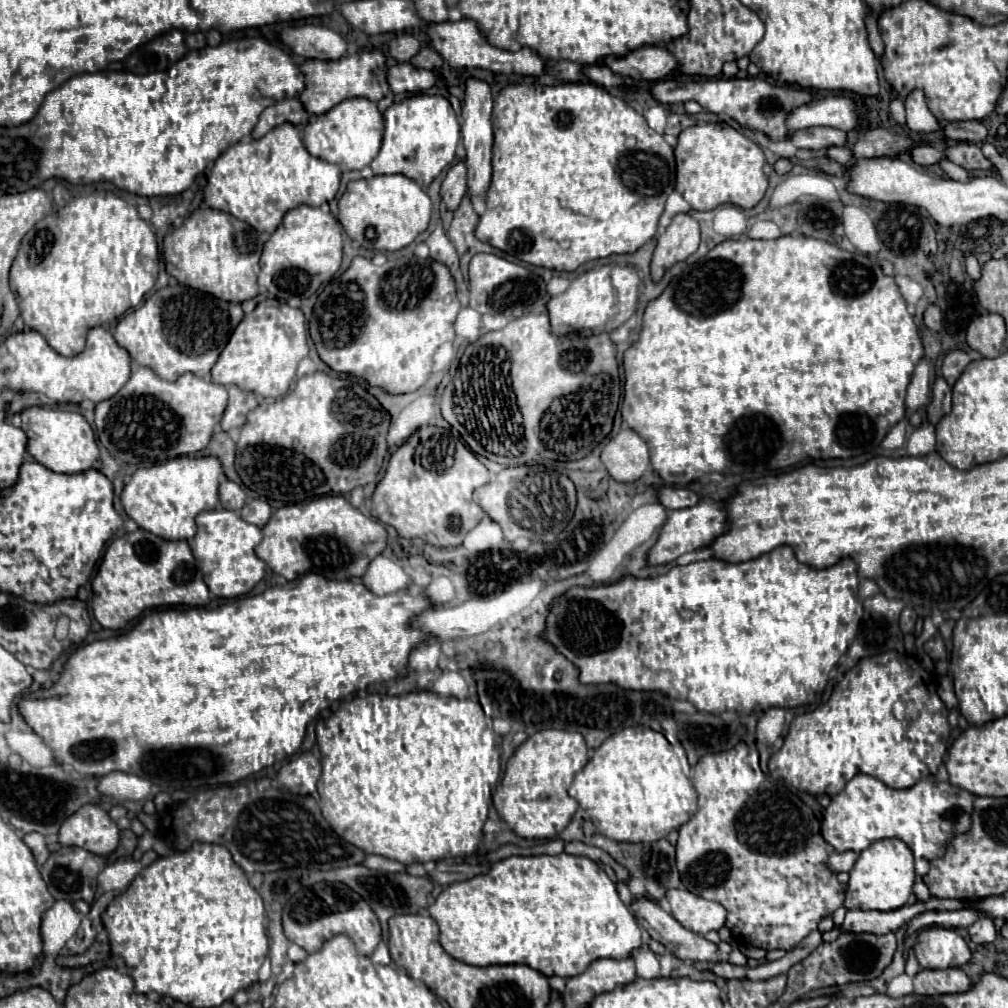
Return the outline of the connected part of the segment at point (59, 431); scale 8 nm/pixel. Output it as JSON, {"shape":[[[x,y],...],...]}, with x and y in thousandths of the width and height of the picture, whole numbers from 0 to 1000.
{"shape":[[[30,404],[22,408],[22,428],[28,434],[26,447],[44,463],[54,469],[81,469],[93,463],[97,457],[97,443],[93,436],[93,428],[87,418],[79,410],[60,408],[60,406],[42,406]]]}

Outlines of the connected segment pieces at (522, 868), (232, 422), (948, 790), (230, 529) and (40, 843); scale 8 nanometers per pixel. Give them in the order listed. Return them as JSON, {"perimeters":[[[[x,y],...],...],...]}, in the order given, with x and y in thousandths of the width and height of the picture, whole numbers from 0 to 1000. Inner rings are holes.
{"perimeters":[[[[556,846],[552,850],[504,850],[488,858],[488,864],[470,872],[444,878],[425,900],[437,920],[437,938],[454,953],[464,957],[518,955],[542,969],[569,969],[597,949],[621,951],[637,938],[637,922],[625,902],[615,894],[611,878],[583,850]]],[[[234,382],[226,384],[226,402],[222,408],[222,414],[218,418],[218,424],[222,428],[230,424],[240,424],[244,420],[244,412],[256,402],[254,392],[248,388],[240,388]]],[[[851,767],[841,775],[839,783],[825,791],[823,799],[817,805],[815,814],[815,830],[829,844],[857,844],[865,834],[891,830],[895,832],[907,846],[907,850],[929,852],[935,850],[938,838],[944,828],[956,826],[962,822],[962,807],[964,807],[966,789],[956,783],[929,775],[927,771],[917,771],[907,781],[897,785],[887,785],[879,781],[865,769]],[[923,816],[931,816],[931,828],[921,828],[919,822]]],[[[216,505],[202,507],[194,513],[196,527],[188,537],[188,545],[196,563],[202,568],[202,576],[214,592],[236,592],[250,586],[250,582],[262,572],[264,559],[254,553],[252,543],[258,539],[260,529],[254,521],[240,517],[232,507]]],[[[28,826],[28,828],[24,828],[24,836],[30,840],[36,858],[42,860],[44,854],[48,852],[48,848],[50,848],[50,844],[46,840],[46,832],[40,826]]]]}

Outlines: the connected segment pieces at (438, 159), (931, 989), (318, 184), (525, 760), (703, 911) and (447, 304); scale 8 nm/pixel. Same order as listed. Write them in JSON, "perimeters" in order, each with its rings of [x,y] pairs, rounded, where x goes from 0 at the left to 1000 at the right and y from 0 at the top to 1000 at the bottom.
{"perimeters":[[[[413,94],[381,110],[379,148],[367,166],[371,174],[397,172],[417,184],[427,184],[452,158],[454,142],[456,124],[444,98],[438,94]]],[[[915,961],[907,969],[907,985],[933,987],[933,985],[956,985],[962,981],[962,971],[954,961]]],[[[282,122],[266,130],[260,138],[244,138],[224,148],[206,174],[202,201],[244,219],[258,231],[272,231],[288,207],[298,201],[317,205],[321,199],[333,195],[335,186],[337,166],[310,156],[300,142],[298,130],[292,124]]],[[[542,723],[524,731],[504,753],[498,777],[490,785],[490,801],[500,816],[520,832],[554,830],[573,803],[573,795],[563,789],[563,781],[573,765],[583,757],[579,731],[567,725]]],[[[663,882],[661,894],[669,912],[688,926],[698,928],[706,922],[712,924],[720,914],[720,902],[714,896],[692,890],[681,882]]],[[[351,255],[349,263],[345,265],[345,269],[341,269],[337,275],[329,277],[321,289],[315,293],[315,299],[312,303],[312,311],[308,314],[308,334],[313,342],[313,348],[317,352],[317,356],[327,364],[331,366],[333,370],[343,370],[343,372],[349,372],[349,374],[355,374],[355,376],[361,376],[365,378],[369,384],[377,384],[381,386],[383,390],[387,392],[399,392],[399,390],[409,390],[413,388],[415,384],[419,384],[423,380],[423,376],[427,374],[429,370],[429,356],[431,356],[431,350],[433,346],[442,340],[442,338],[450,338],[452,330],[450,330],[450,316],[456,309],[456,299],[452,295],[452,285],[450,285],[450,277],[444,269],[442,263],[438,261],[433,261],[429,257],[417,257],[417,255],[397,255],[397,257],[387,257],[383,259],[379,265],[373,265],[367,257],[361,257],[361,255]]]]}

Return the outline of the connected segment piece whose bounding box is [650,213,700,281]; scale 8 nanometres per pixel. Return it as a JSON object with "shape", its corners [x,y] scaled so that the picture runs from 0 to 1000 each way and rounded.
{"shape":[[[673,211],[667,215],[667,221],[653,237],[649,255],[647,255],[647,277],[653,279],[663,265],[685,255],[694,243],[694,225],[692,219],[683,211]]]}

